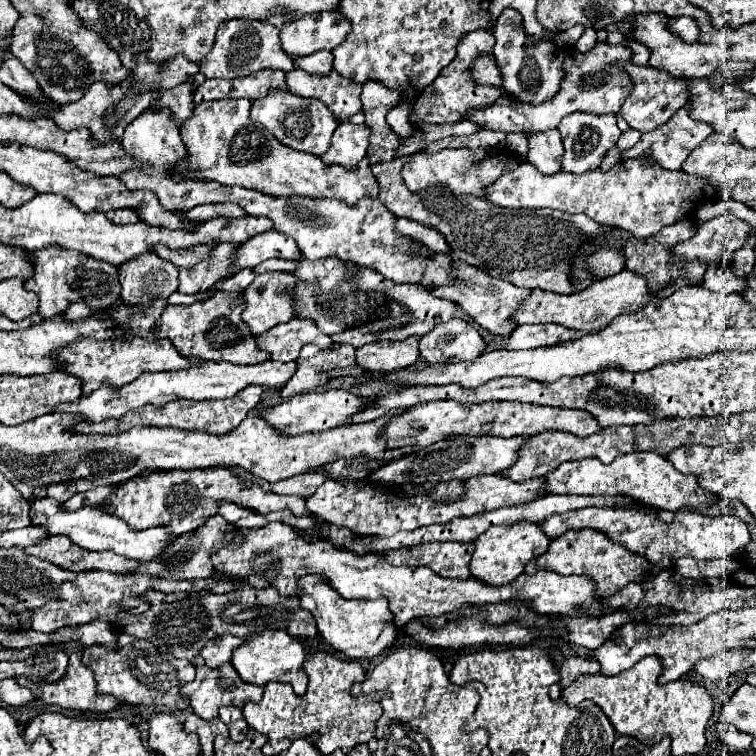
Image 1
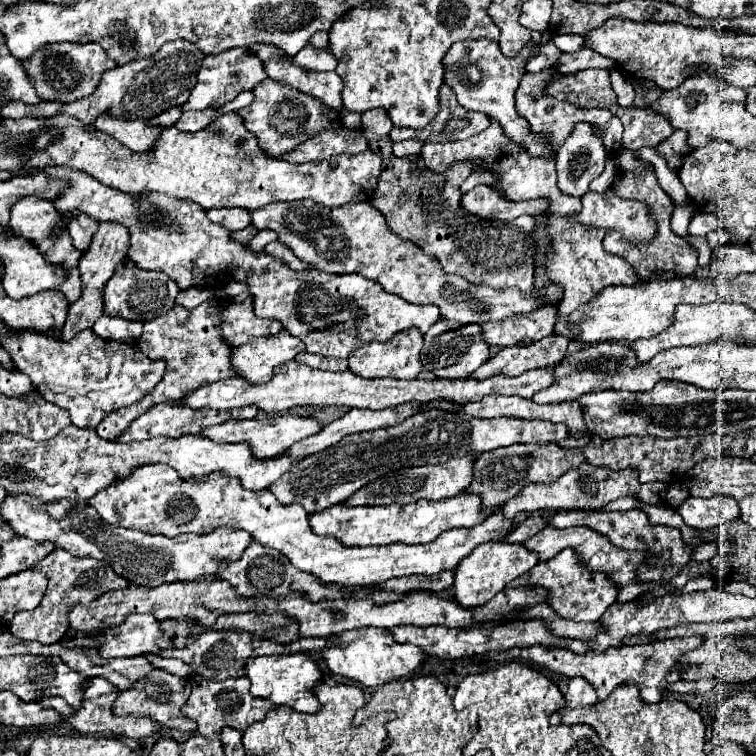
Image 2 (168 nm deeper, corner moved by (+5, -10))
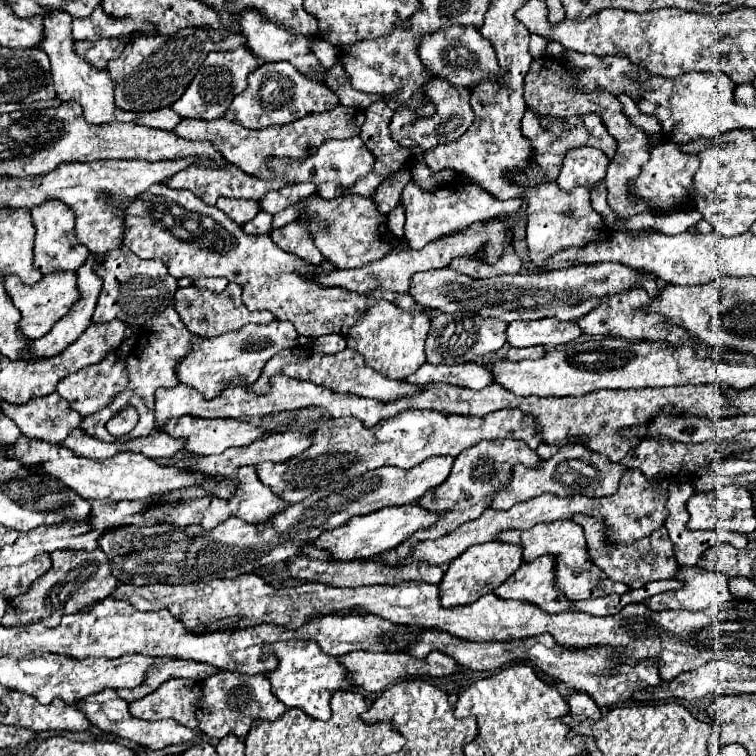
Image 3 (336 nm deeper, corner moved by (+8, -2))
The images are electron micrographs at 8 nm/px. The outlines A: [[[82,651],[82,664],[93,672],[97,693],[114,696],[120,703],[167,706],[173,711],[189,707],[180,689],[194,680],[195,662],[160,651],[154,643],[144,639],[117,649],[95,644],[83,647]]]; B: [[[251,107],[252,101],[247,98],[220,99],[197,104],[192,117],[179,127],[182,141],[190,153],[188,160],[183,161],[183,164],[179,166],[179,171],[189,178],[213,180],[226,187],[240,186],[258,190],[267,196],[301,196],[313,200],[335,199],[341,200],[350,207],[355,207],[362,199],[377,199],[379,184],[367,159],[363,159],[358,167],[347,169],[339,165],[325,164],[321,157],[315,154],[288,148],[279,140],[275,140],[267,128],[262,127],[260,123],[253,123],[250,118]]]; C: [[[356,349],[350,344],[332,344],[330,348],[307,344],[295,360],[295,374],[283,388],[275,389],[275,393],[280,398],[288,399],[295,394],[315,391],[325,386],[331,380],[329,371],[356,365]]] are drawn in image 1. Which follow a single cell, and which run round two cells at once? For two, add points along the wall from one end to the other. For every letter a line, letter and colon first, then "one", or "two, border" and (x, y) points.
A: one
B: one
C: one

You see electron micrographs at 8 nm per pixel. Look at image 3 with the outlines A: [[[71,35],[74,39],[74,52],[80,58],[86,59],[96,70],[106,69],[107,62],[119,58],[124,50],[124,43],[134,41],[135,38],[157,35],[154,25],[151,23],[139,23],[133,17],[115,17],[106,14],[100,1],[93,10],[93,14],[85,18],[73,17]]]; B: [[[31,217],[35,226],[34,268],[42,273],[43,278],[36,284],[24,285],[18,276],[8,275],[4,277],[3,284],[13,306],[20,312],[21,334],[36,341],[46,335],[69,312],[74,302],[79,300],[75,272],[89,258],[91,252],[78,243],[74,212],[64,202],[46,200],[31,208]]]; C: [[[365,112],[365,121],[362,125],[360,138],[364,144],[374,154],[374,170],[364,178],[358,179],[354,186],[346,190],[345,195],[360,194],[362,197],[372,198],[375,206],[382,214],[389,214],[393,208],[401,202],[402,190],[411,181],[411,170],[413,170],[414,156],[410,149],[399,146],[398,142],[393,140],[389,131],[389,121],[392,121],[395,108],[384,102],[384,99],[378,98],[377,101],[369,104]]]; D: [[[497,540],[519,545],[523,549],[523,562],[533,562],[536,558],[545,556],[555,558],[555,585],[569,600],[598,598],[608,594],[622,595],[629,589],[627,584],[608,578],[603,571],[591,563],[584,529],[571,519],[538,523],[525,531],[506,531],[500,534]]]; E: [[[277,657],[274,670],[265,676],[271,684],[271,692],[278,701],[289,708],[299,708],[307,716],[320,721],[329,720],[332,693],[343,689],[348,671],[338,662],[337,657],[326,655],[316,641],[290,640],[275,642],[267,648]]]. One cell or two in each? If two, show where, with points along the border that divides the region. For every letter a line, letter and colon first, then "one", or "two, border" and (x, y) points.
A: two, border (75, 41), (99, 39), (101, 37), (119, 37), (125, 41)
B: two, border (74, 272), (58, 270), (43, 275)
C: two, border (410, 171), (407, 169), (395, 171), (375, 190), (372, 198)
D: one
E: one

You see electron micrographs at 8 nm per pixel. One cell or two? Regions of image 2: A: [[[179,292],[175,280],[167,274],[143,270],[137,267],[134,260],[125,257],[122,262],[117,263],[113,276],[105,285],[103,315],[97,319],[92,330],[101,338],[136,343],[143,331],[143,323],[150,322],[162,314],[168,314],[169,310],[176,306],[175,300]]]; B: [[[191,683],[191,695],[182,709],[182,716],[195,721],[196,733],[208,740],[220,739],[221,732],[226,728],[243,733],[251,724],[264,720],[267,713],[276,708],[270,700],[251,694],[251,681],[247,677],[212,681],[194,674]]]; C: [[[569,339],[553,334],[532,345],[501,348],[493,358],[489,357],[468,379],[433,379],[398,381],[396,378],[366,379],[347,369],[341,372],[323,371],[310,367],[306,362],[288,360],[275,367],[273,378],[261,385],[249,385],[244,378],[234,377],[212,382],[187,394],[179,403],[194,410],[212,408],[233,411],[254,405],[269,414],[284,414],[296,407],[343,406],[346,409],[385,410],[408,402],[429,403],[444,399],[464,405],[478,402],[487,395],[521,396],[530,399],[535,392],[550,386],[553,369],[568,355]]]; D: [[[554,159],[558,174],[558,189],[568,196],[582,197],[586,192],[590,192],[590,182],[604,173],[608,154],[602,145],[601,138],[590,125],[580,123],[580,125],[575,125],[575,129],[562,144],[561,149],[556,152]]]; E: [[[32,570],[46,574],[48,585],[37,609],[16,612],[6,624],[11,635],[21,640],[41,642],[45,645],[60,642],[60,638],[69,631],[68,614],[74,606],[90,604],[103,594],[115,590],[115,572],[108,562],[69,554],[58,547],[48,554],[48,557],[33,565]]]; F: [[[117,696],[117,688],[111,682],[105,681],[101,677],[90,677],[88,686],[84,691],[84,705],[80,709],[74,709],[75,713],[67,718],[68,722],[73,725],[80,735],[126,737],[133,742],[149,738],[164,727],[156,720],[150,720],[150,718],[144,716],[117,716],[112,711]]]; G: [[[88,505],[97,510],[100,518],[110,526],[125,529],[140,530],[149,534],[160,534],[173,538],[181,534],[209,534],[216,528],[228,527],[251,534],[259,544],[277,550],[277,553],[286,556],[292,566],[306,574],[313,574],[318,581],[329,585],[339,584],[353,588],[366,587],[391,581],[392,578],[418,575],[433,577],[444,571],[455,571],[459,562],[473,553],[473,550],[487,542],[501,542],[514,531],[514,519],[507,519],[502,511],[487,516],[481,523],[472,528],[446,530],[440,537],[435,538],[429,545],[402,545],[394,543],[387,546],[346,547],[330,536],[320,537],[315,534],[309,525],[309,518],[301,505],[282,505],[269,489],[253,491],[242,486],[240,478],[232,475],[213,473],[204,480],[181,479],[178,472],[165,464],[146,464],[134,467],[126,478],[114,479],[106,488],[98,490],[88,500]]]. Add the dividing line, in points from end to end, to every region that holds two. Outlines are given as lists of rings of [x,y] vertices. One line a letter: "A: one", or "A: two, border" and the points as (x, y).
A: two, border (103, 315), (118, 316), (126, 320), (140, 321), (142, 323)
B: one
C: two, border (553, 367), (528, 369), (512, 377), (498, 375), (487, 377), (483, 380), (468, 379)
D: one
E: one
F: one
G: one

